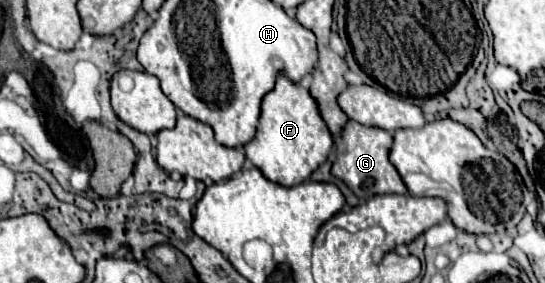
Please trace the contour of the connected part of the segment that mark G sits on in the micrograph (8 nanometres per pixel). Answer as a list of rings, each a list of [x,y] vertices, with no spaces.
[[[349,121],[337,139],[337,159],[333,163],[331,173],[339,177],[361,201],[367,201],[375,195],[385,193],[407,193],[405,183],[401,181],[397,169],[389,161],[389,149],[391,149],[393,137],[389,131],[377,129],[377,127],[365,127],[357,121]]]

